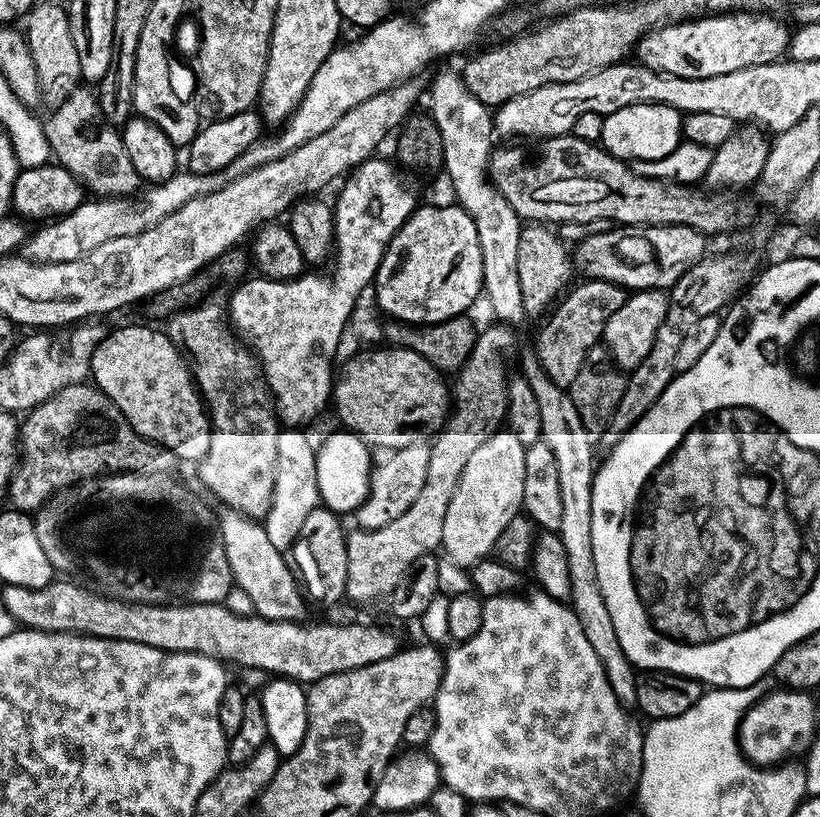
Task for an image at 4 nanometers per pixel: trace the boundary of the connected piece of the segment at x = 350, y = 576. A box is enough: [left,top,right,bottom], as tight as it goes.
[344,322,516,604]

